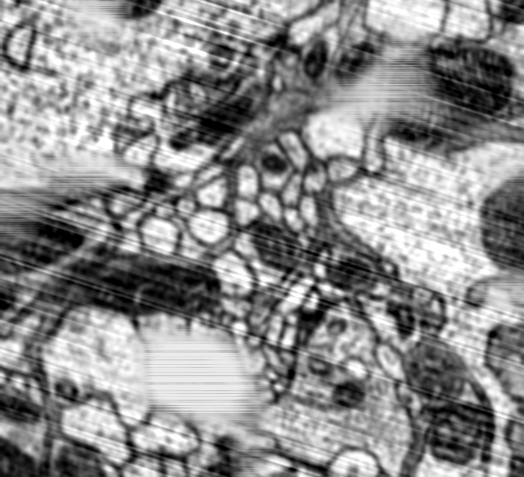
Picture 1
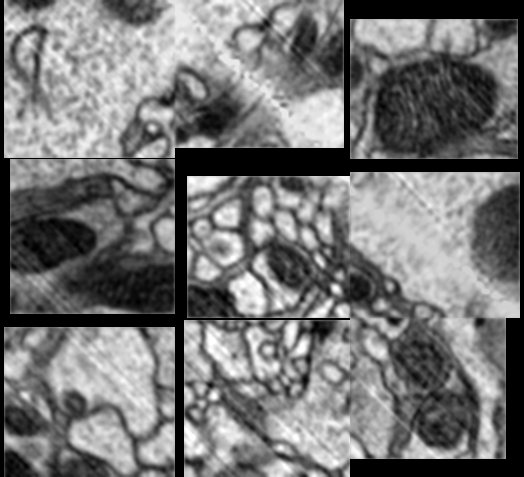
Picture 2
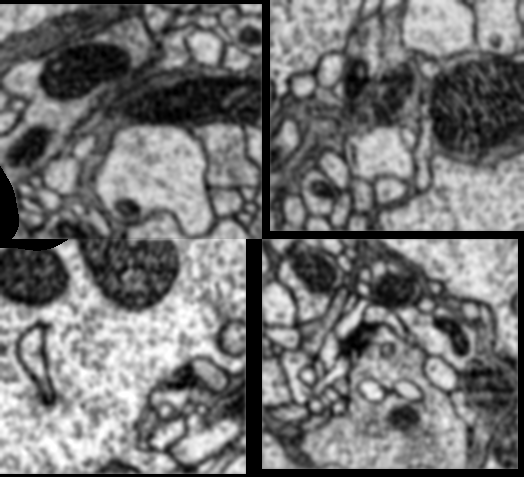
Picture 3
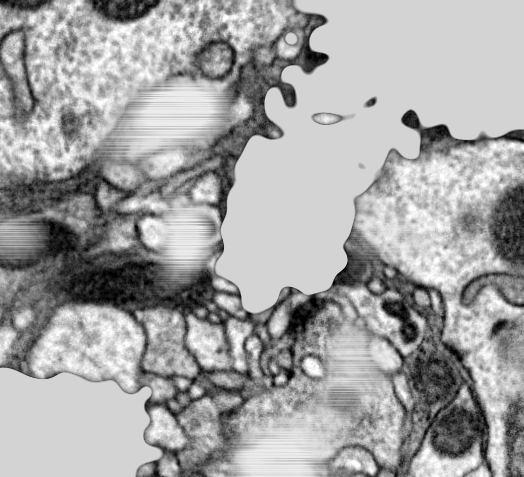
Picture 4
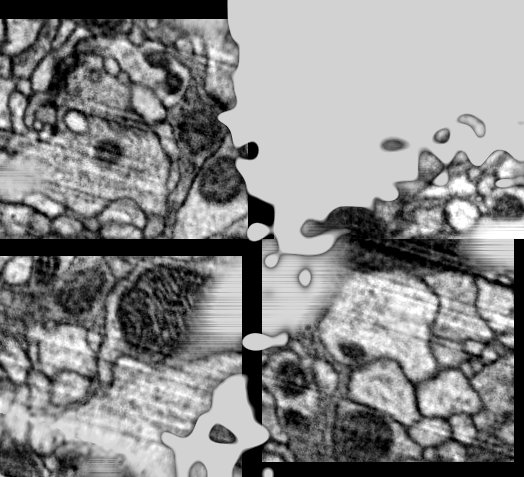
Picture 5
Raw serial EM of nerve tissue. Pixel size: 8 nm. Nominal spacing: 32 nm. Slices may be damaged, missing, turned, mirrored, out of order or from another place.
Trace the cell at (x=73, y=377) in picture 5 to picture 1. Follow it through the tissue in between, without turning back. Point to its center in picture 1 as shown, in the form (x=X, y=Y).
(x=341, y=170)

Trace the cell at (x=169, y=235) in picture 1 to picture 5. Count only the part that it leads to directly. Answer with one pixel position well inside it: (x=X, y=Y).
(x=462, y=215)

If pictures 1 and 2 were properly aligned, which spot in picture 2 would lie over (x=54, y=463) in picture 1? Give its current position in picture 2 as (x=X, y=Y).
(x=64, y=476)

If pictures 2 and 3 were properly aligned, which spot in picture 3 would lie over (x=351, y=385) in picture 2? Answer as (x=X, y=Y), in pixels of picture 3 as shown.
(x=424, y=418)

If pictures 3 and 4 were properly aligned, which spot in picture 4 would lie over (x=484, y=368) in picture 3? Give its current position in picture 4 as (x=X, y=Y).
(x=429, y=355)

